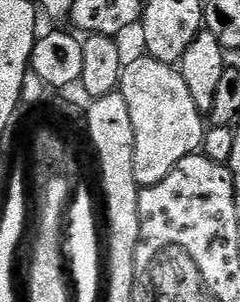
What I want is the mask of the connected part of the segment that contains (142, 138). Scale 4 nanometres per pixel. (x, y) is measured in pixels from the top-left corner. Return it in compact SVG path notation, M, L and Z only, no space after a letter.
M149 56L141 57L131 62L129 59L123 65L120 83L120 92L128 103L128 113L132 115L132 168L136 171L139 187L160 184L184 156L199 153L204 133L203 111L196 108L196 100L192 100L192 92L188 92L188 84L184 84L181 69Z

